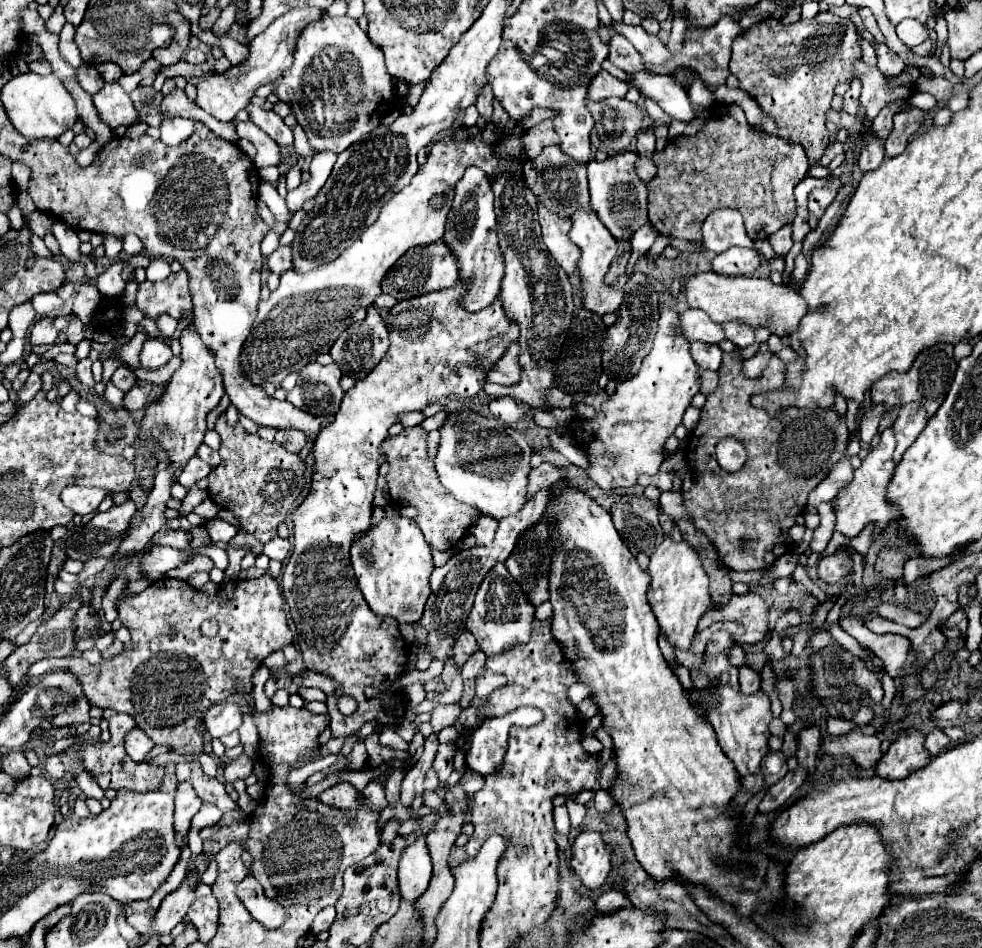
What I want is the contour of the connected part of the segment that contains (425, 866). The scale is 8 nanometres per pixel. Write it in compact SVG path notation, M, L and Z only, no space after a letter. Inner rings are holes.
M426 838L412 842L402 858L398 868L398 888L400 896L406 902L416 902L428 888L428 878L432 876L432 862L426 848Z

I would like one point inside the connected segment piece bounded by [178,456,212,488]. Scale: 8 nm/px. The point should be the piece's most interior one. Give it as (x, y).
(195, 470)

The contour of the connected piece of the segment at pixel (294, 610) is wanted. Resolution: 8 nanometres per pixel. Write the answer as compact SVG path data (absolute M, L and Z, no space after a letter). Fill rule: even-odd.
M458 282L448 290L430 292L424 296L408 298L392 306L384 318L386 328L390 332L390 348L384 358L376 364L376 368L362 380L356 380L356 386L344 394L338 414L334 422L324 426L314 444L314 476L310 496L296 508L294 512L294 550L282 574L282 590L286 602L290 606L290 614L294 618L298 630L298 646L308 670L322 672L334 678L336 692L328 696L328 716L332 736L346 736L356 732L366 720L380 720L390 716L390 706L394 706L394 720L400 720L404 714L404 706L400 706L396 694L382 694L378 698L366 698L364 688L374 684L382 688L384 684L396 680L408 662L408 644L398 630L398 622L394 618L380 618L368 610L360 588L356 586L356 578L350 566L350 544L352 536L368 530L372 518L372 496L376 490L378 468L386 460L380 452L380 444L388 436L388 428L398 422L402 412L424 410L428 404L444 398L444 396L476 396L486 384L486 376L492 366L502 358L512 342L518 340L518 324L506 316L502 300L496 298L490 306L480 312L468 312L460 304L468 284ZM382 650L382 658L374 658ZM340 696L352 696L358 702L354 714L344 716L336 702Z

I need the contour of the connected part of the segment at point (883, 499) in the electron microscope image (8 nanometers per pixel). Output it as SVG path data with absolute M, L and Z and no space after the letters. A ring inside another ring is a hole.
M886 428L880 434L880 444L862 460L862 466L858 470L854 470L854 480L846 488L842 488L840 494L836 496L836 500L834 500L836 530L842 532L844 536L848 536L848 538L858 536L868 522L876 522L876 534L878 534L880 530L884 530L888 526L888 522L900 518L898 506L894 506L886 494L888 484L894 476L894 468L896 468L894 460L892 460L894 448L896 448L894 430Z

